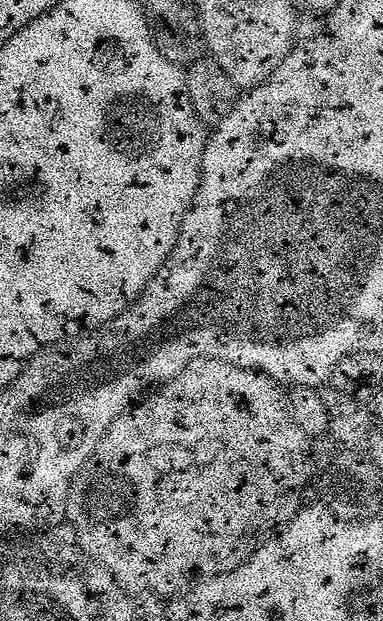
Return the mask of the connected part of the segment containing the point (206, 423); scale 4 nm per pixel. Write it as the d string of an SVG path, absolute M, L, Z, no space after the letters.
M196 358L188 362L188 366L184 366L184 370L180 370L180 374L173 376L169 382L143 396L138 403L130 405L114 419L112 426L108 426L104 438L100 438L88 462L84 462L76 478L72 478L72 486L66 499L65 519L74 528L82 549L96 563L104 566L104 570L112 574L114 581L123 590L131 594L173 598L207 576L228 574L228 570L236 570L236 566L243 564L258 549L264 538L289 522L302 507L300 492L312 480L310 472L312 473L312 440L304 434L304 430L300 430L300 426L296 426L296 422L292 422L283 385L256 368L232 366L232 362L224 362L220 358Z

